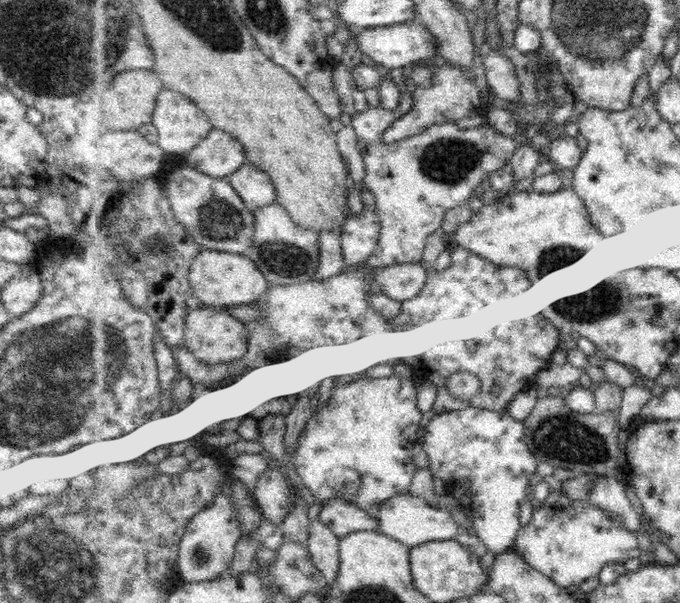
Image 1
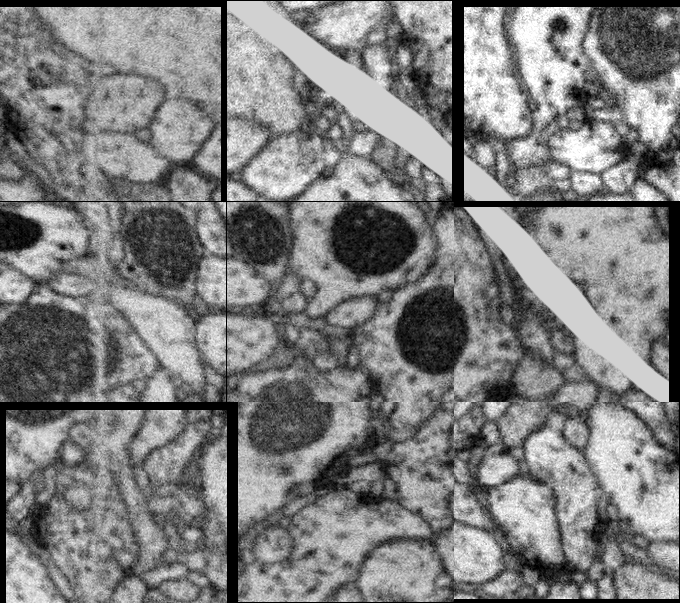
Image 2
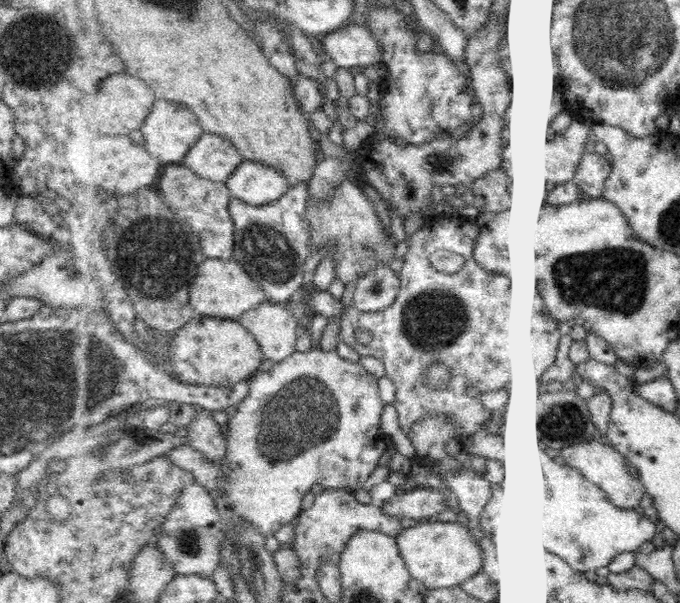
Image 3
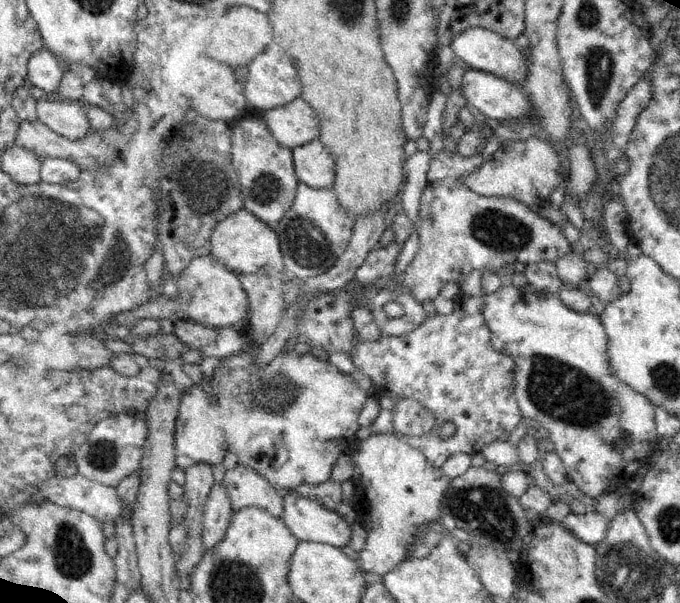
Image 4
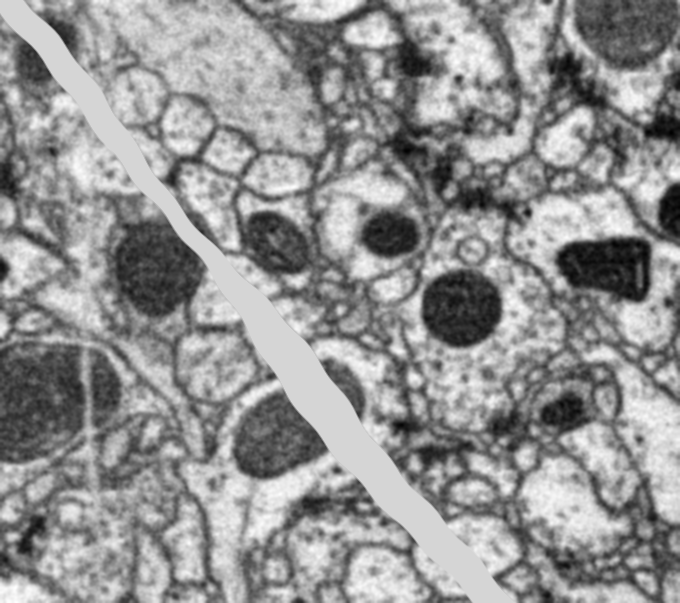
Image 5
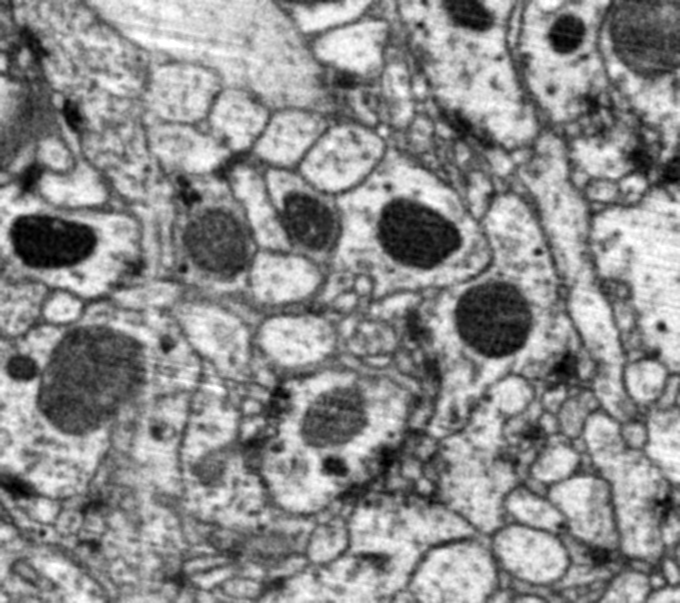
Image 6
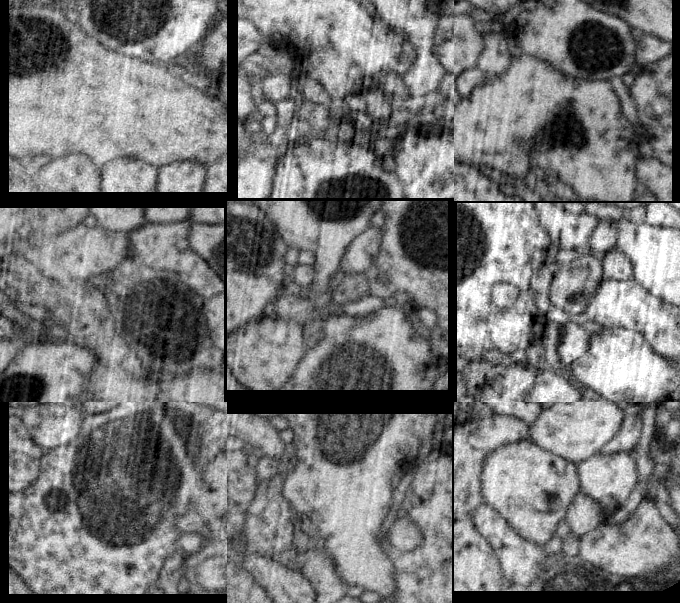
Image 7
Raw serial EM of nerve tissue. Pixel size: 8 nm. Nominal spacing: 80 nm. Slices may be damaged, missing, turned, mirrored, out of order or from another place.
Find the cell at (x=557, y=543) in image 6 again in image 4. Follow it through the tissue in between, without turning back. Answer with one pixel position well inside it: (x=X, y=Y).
(x=324, y=579)

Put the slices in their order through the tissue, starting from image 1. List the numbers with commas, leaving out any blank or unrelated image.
1, 4, 3, 5, 7, 2, 6

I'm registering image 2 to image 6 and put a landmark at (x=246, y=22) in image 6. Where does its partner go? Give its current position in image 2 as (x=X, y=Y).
(x=199, y=27)

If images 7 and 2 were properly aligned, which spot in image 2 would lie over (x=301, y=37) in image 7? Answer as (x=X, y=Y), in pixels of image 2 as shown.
(x=436, y=43)

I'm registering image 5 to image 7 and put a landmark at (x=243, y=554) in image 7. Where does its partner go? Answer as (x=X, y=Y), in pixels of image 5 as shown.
(x=125, y=502)

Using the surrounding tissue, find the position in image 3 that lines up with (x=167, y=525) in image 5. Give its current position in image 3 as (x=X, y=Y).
(x=168, y=519)

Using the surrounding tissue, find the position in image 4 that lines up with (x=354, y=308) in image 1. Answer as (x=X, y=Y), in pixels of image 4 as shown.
(x=349, y=324)

